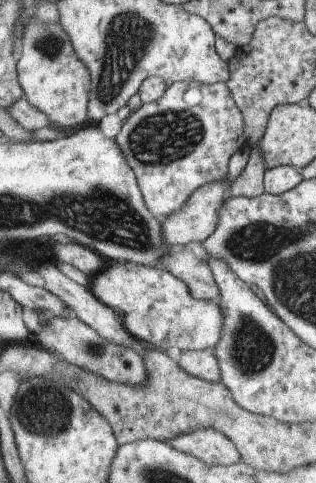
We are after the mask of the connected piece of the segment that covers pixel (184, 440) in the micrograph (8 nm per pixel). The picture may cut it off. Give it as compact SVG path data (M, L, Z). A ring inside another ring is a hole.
M210 427L196 428L188 433L176 435L167 443L205 465L225 467L241 460L232 442L220 431L215 431Z

